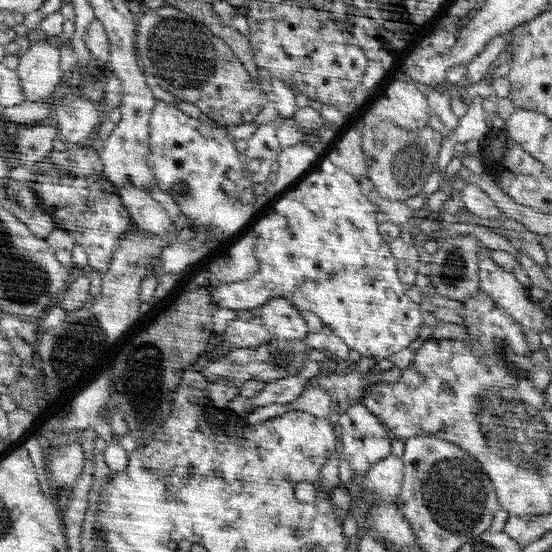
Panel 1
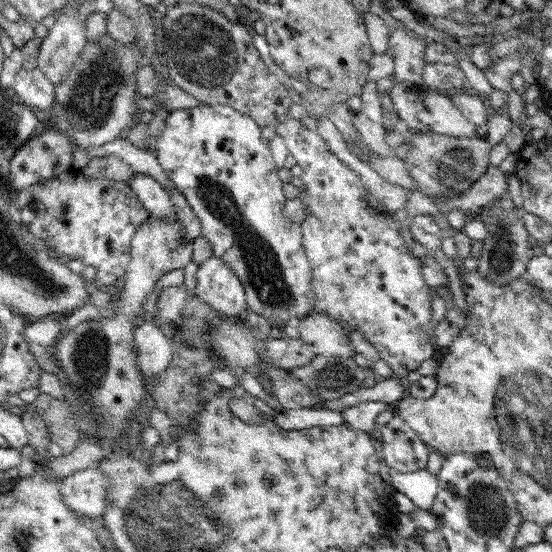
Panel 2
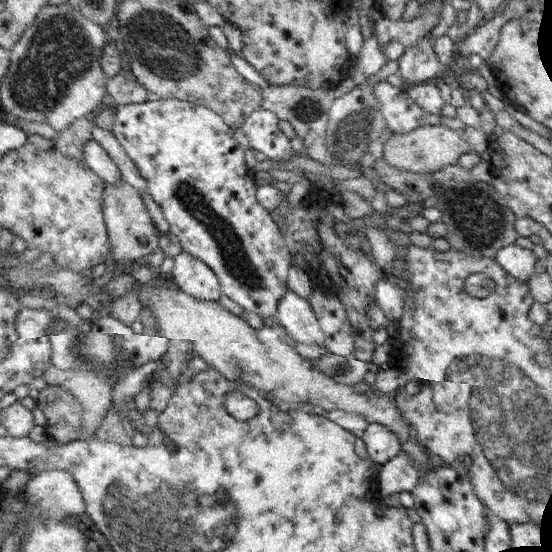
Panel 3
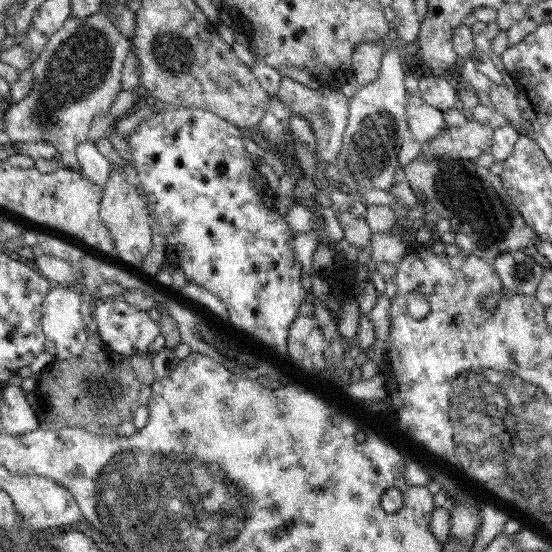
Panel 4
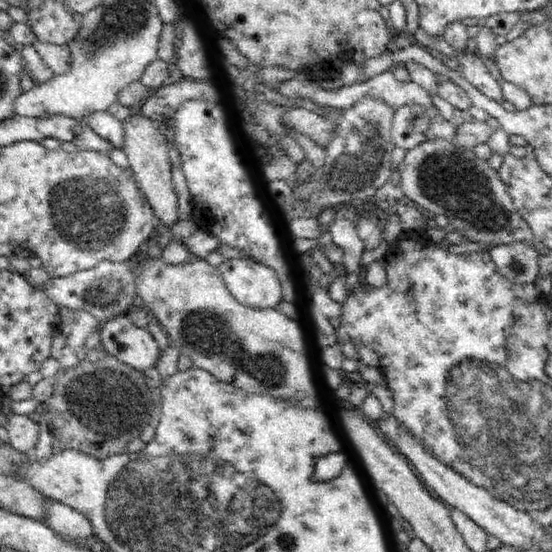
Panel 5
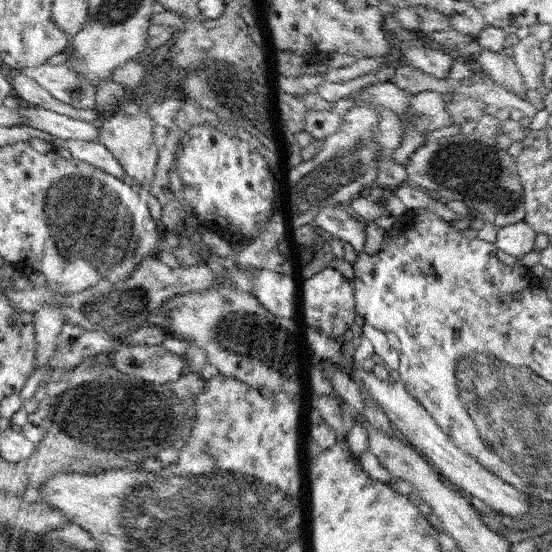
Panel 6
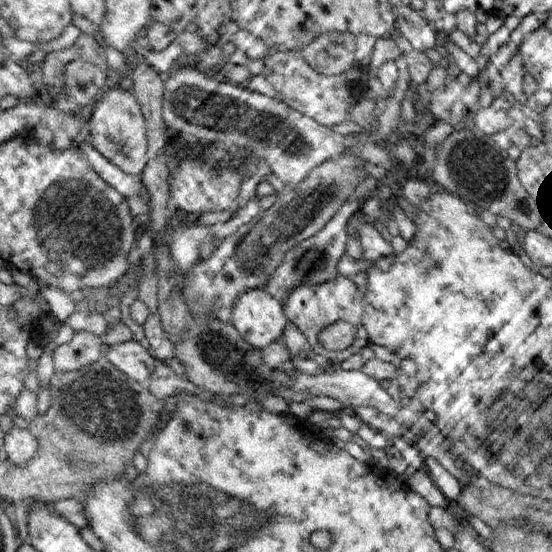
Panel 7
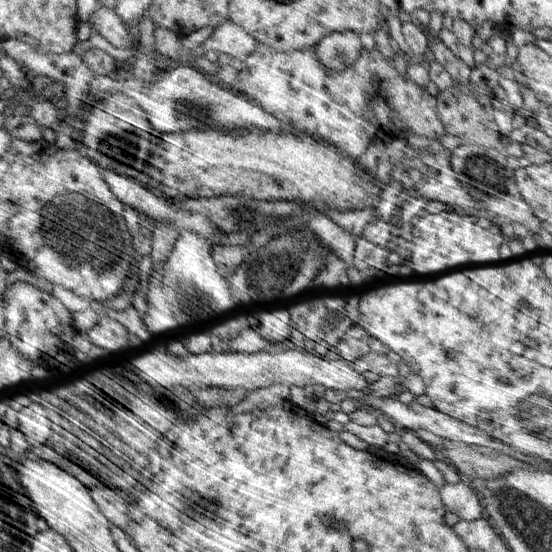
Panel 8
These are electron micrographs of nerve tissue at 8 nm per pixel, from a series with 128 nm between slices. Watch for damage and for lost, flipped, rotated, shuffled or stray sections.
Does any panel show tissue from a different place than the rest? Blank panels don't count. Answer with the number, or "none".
none

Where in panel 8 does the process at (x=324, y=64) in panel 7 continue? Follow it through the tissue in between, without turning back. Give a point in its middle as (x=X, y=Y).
(x=341, y=50)

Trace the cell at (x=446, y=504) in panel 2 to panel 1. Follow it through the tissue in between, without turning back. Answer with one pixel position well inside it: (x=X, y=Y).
(x=447, y=497)

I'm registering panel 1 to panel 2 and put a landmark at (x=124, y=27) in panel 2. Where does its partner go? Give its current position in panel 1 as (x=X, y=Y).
(x=103, y=27)

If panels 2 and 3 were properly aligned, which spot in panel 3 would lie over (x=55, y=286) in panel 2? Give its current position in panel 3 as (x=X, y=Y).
(x=28, y=269)

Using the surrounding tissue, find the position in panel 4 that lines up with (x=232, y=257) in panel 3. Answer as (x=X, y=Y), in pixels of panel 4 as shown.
(x=235, y=286)

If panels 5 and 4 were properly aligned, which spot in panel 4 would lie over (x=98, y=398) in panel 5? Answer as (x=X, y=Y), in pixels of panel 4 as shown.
(x=97, y=386)

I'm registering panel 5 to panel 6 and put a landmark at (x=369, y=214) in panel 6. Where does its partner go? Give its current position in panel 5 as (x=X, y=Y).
(x=365, y=230)

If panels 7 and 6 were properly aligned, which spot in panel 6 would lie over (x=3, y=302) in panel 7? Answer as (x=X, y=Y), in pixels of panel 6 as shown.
(x=8, y=311)

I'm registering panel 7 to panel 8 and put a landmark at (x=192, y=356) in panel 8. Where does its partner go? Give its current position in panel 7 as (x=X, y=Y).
(x=185, y=375)

